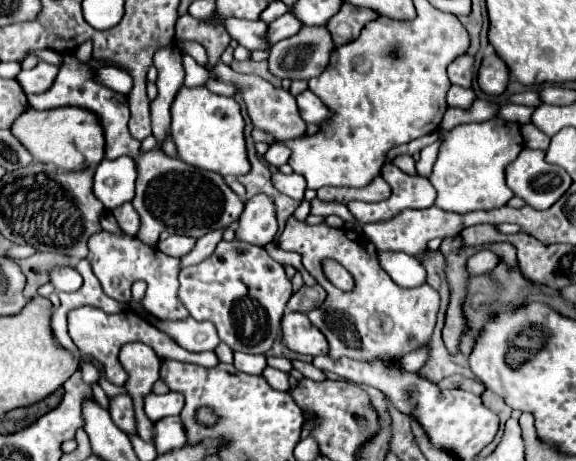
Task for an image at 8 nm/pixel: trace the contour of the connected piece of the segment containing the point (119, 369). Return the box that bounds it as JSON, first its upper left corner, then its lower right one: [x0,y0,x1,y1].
[67,306,219,384]

